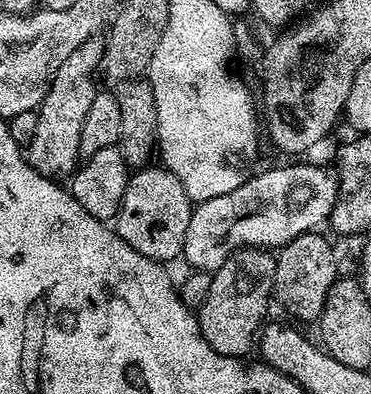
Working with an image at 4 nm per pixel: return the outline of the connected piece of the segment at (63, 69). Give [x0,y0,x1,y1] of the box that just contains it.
[26,31,108,177]

